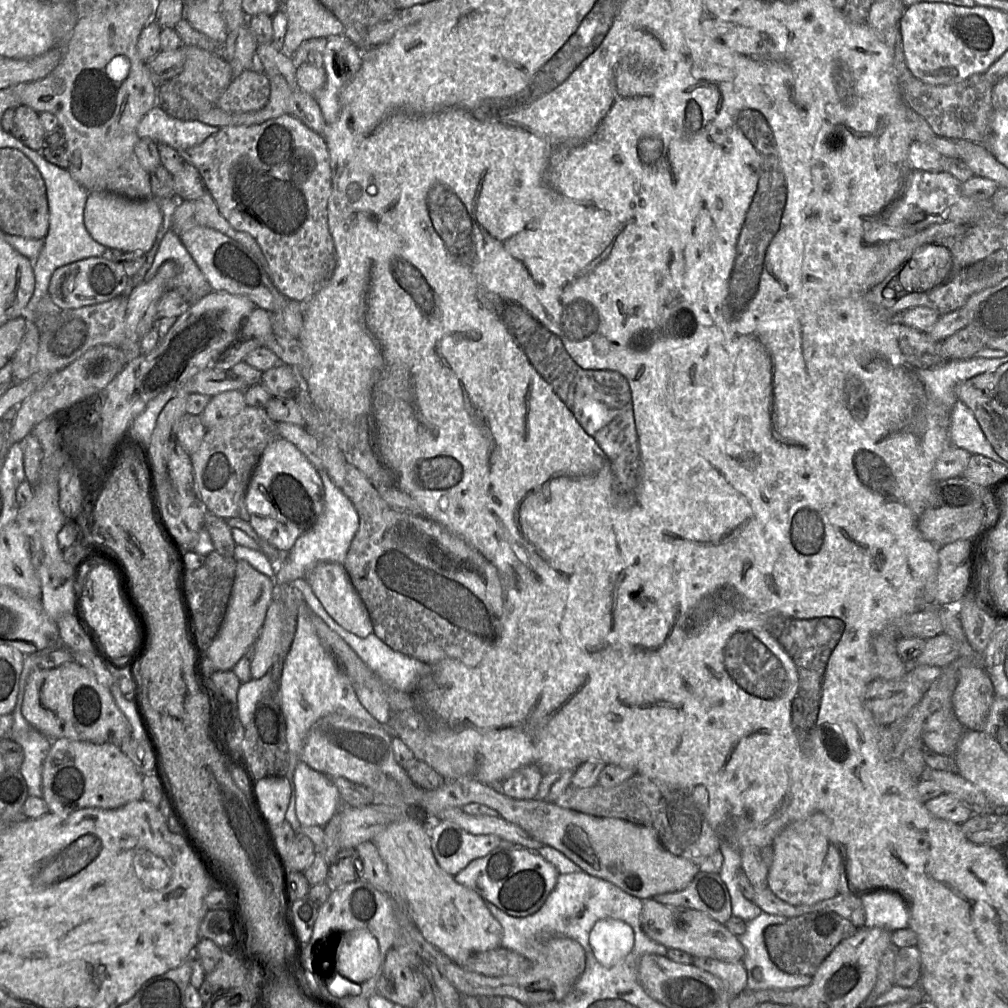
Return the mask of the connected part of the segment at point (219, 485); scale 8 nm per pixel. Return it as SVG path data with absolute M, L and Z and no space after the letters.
M247 405L238 414L207 429L198 449L190 455L195 491L205 510L222 518L239 516L241 502L260 458L275 438L276 423L262 408Z

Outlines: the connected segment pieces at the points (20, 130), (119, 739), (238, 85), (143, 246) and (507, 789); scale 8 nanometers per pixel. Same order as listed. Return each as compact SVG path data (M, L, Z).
M28 105L15 108L14 124L11 134L28 148L41 151L45 146L45 131L39 113Z
M76 661L52 669L33 671L24 690L21 713L33 728L51 740L68 738L92 743L109 742L120 747L123 741L132 737L131 725L116 705L110 688L101 684L90 670Z
M244 70L232 79L217 107L230 113L253 112L268 103L270 94L271 84L264 72Z
M91 192L84 209L84 225L91 237L106 248L143 253L154 245L163 216L154 197L136 201L110 192Z
M535 764L524 766L502 781L499 790L511 798L534 799L544 774Z

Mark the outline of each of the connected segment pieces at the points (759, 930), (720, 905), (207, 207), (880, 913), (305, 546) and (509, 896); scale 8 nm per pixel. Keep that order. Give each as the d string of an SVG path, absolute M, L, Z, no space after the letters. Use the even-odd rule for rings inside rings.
M762 912L747 922L746 931L738 936L745 949L742 961L747 971L747 990L793 989L811 982L810 976L788 974L780 970L769 957L764 931L771 925L783 924L787 920L785 916Z
M700 870L684 889L657 894L652 899L661 904L705 912L722 924L732 916L730 895L719 873Z
M209 192L196 200L181 201L173 214L171 229L176 234L196 226L212 228L239 242L257 257L265 270L267 269L266 260L257 242L250 235L234 229L224 219Z
M877 891L859 896L865 910L865 927L890 931L909 928L909 909L897 893Z
M317 469L323 483L323 510L313 528L298 537L287 558L276 567L277 584L292 584L320 562L343 564L359 528L359 516L352 502L333 484L324 469Z
M515 847L496 848L488 855L471 861L454 879L505 913L523 917L537 912L542 907L555 888L559 875L559 871L538 852L525 847Z

